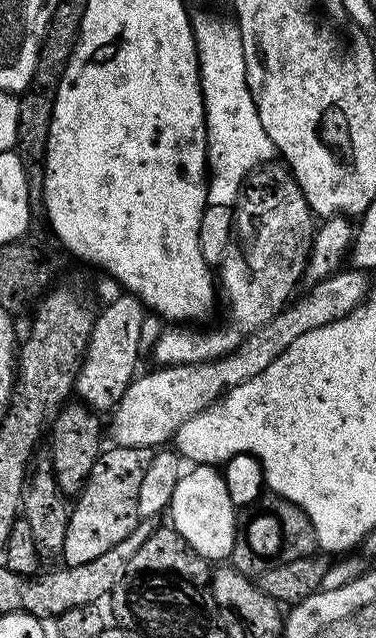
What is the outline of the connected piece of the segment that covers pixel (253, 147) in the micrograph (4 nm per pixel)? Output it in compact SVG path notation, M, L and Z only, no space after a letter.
M198 17L193 21L195 31L195 50L199 52L199 86L203 89L203 114L207 116L207 167L209 176L207 179L207 204L208 205L230 205L234 206L239 199L239 191L243 188L243 182L247 177L255 172L261 165L266 165L276 156L275 144L269 135L265 135L265 127L261 127L261 119L257 115L257 107L251 98L251 92L247 86L247 76L245 75L245 51L241 47L241 35L238 24L234 20L226 21L223 17Z

